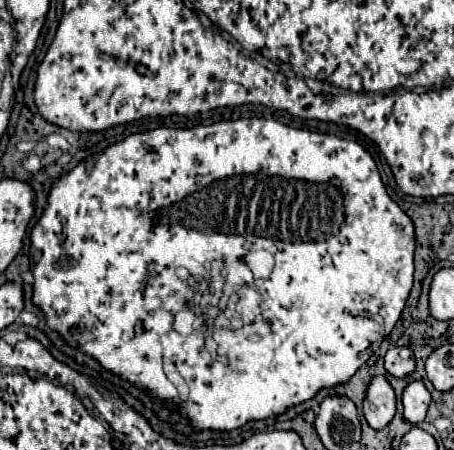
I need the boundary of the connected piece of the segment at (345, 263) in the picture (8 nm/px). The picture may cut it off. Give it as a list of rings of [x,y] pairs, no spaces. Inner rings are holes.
[[[256,117],[238,119],[238,121],[220,121],[220,123],[212,123],[212,125],[198,125],[192,129],[160,127],[150,133],[130,135],[128,139],[110,145],[106,151],[84,159],[70,173],[66,173],[64,177],[60,177],[54,183],[50,197],[48,197],[48,207],[46,207],[44,215],[40,217],[40,221],[36,223],[36,227],[32,229],[30,239],[32,239],[30,261],[32,261],[32,275],[34,275],[32,301],[34,301],[34,305],[38,305],[44,311],[48,327],[58,329],[62,337],[68,337],[68,331],[72,327],[86,327],[94,335],[94,339],[84,343],[82,351],[92,355],[96,361],[100,361],[100,365],[106,367],[108,371],[118,373],[122,379],[128,379],[130,383],[134,383],[142,389],[148,389],[152,397],[176,401],[177,390],[182,404],[176,405],[181,406],[181,414],[187,417],[190,424],[194,425],[198,431],[202,431],[202,429],[232,431],[236,427],[242,427],[248,421],[284,413],[288,407],[312,399],[322,387],[334,387],[338,383],[346,383],[368,361],[368,357],[378,349],[378,335],[388,337],[392,327],[400,319],[400,313],[402,313],[406,299],[410,295],[410,289],[412,289],[414,247],[416,247],[414,225],[412,225],[410,217],[388,197],[386,187],[380,179],[378,167],[368,151],[364,151],[358,143],[340,139],[336,135],[320,135],[320,133],[282,125],[274,119],[256,119]],[[246,247],[266,247],[266,251],[270,251],[274,255],[274,272],[268,279],[254,279],[252,277],[248,265],[242,261]],[[212,257],[218,257],[218,261],[224,263],[224,269],[222,269],[222,275],[226,279],[224,285],[236,285],[236,313],[242,321],[240,335],[244,335],[244,341],[252,341],[252,343],[236,345],[236,339],[232,339],[232,341],[220,339],[218,353],[228,359],[226,365],[224,363],[204,363],[204,357],[200,357],[200,349],[194,345],[188,345],[188,337],[184,339],[182,335],[178,335],[172,329],[174,311],[182,309],[180,303],[186,295],[186,291],[182,291],[182,289],[186,289],[186,283],[182,283],[174,275],[174,279],[170,277],[164,281],[166,287],[158,289],[158,283],[162,283],[162,275],[166,275],[166,271],[174,271],[174,265],[194,263],[194,265],[186,265],[186,267],[208,269],[208,263],[212,261]],[[152,327],[156,327],[158,337],[150,335],[150,331],[154,331]]]

